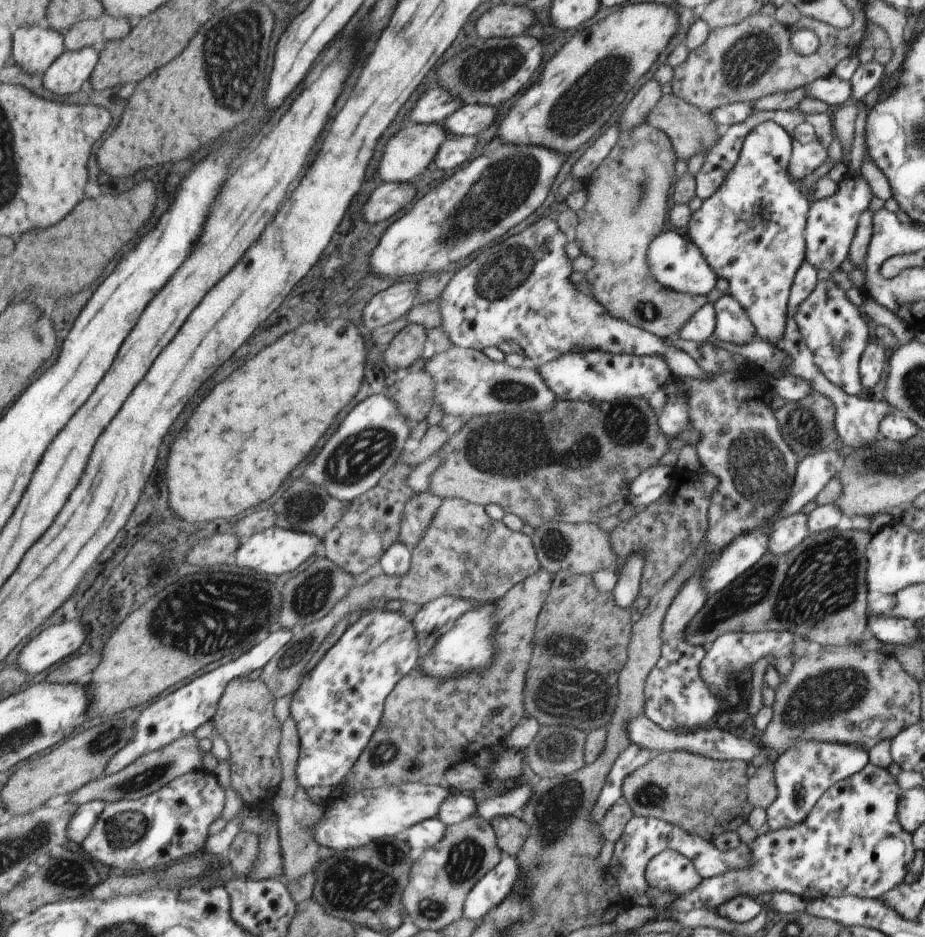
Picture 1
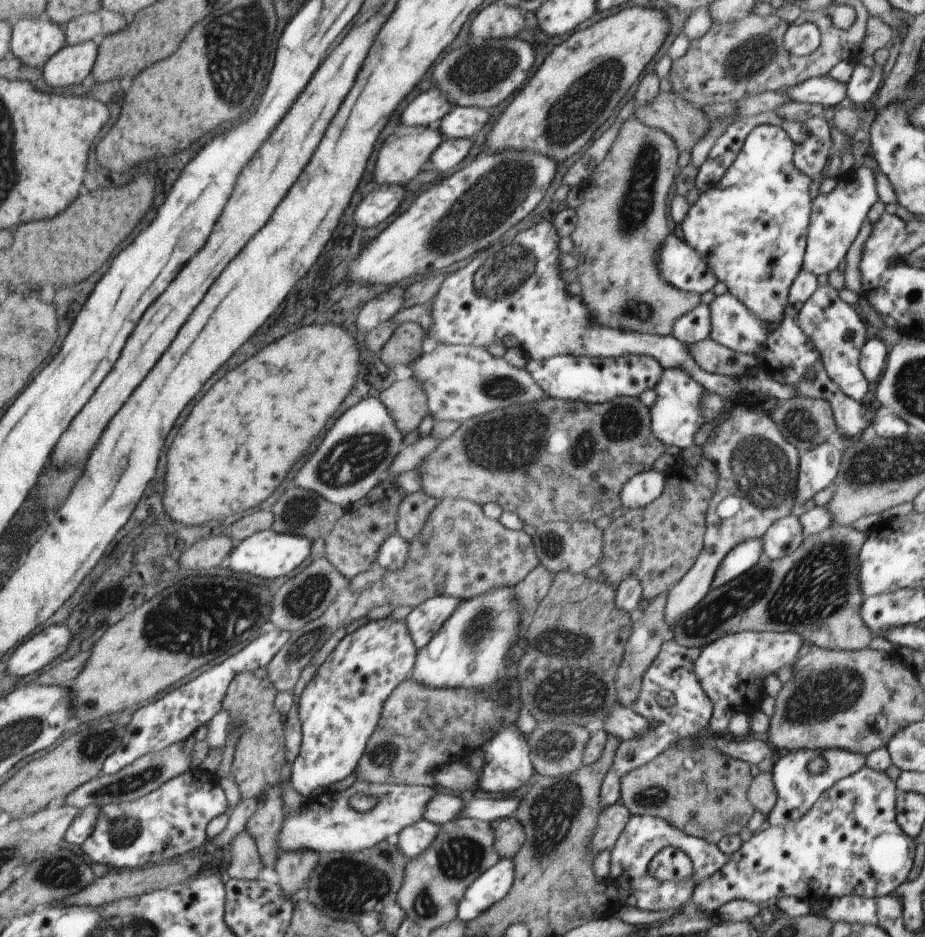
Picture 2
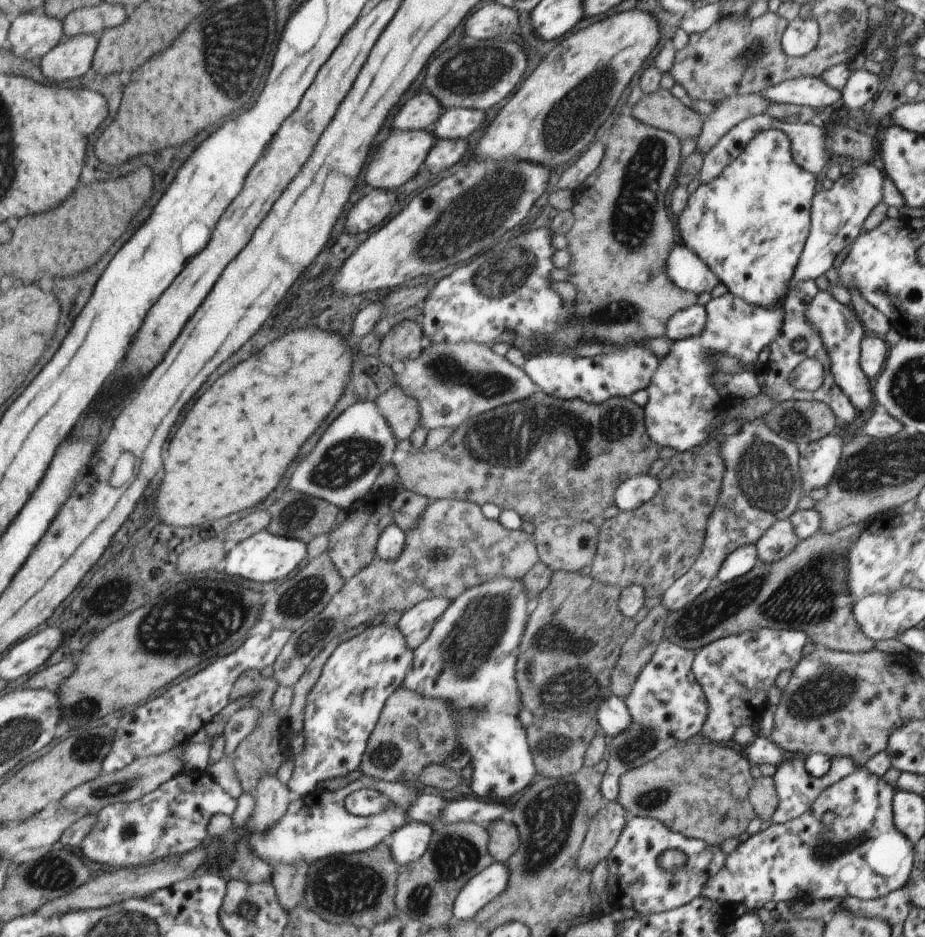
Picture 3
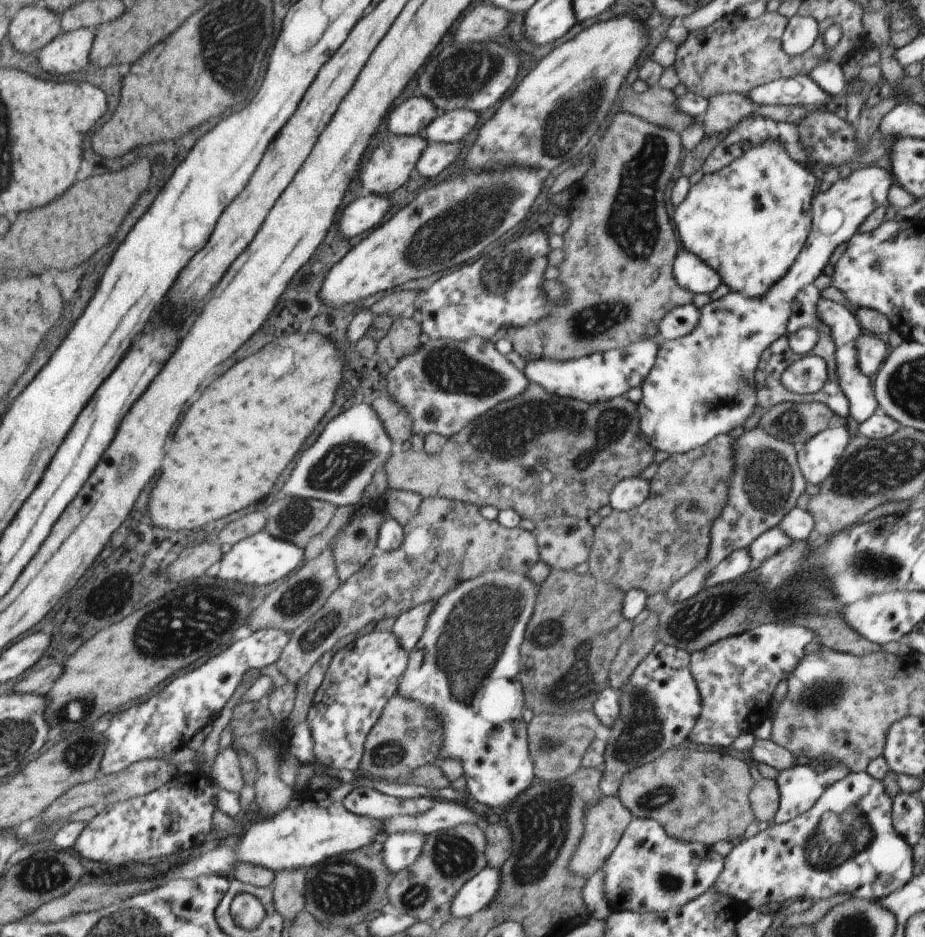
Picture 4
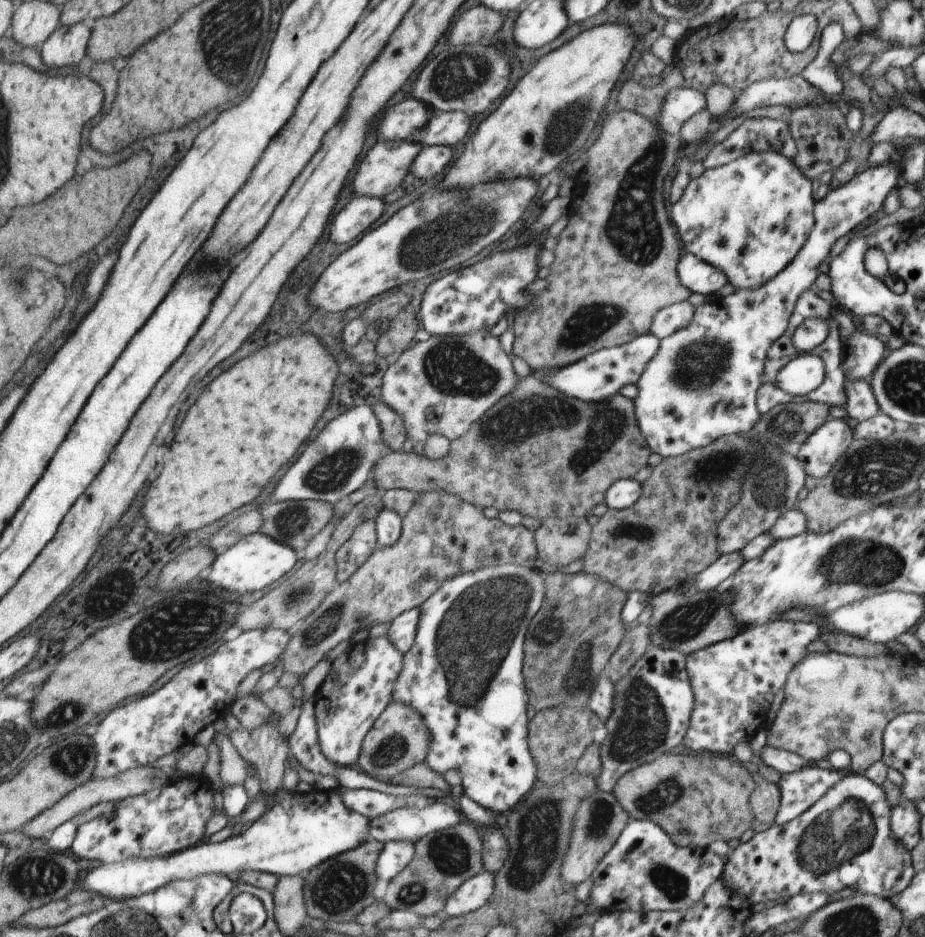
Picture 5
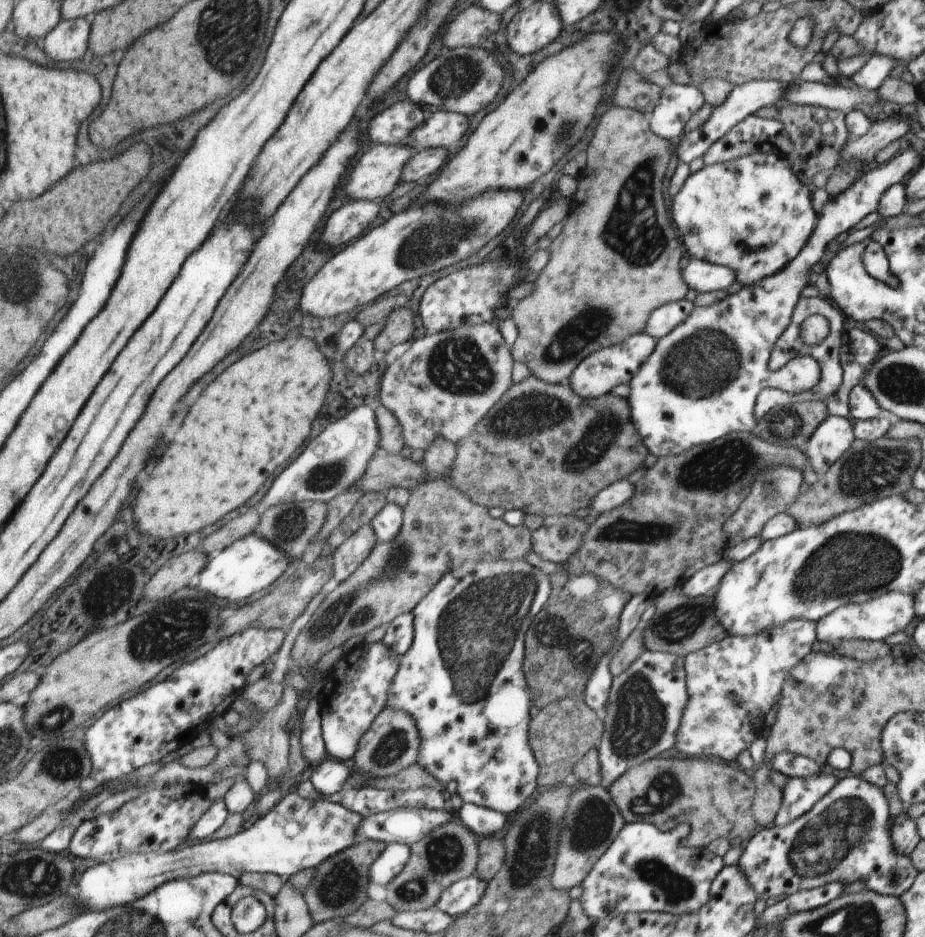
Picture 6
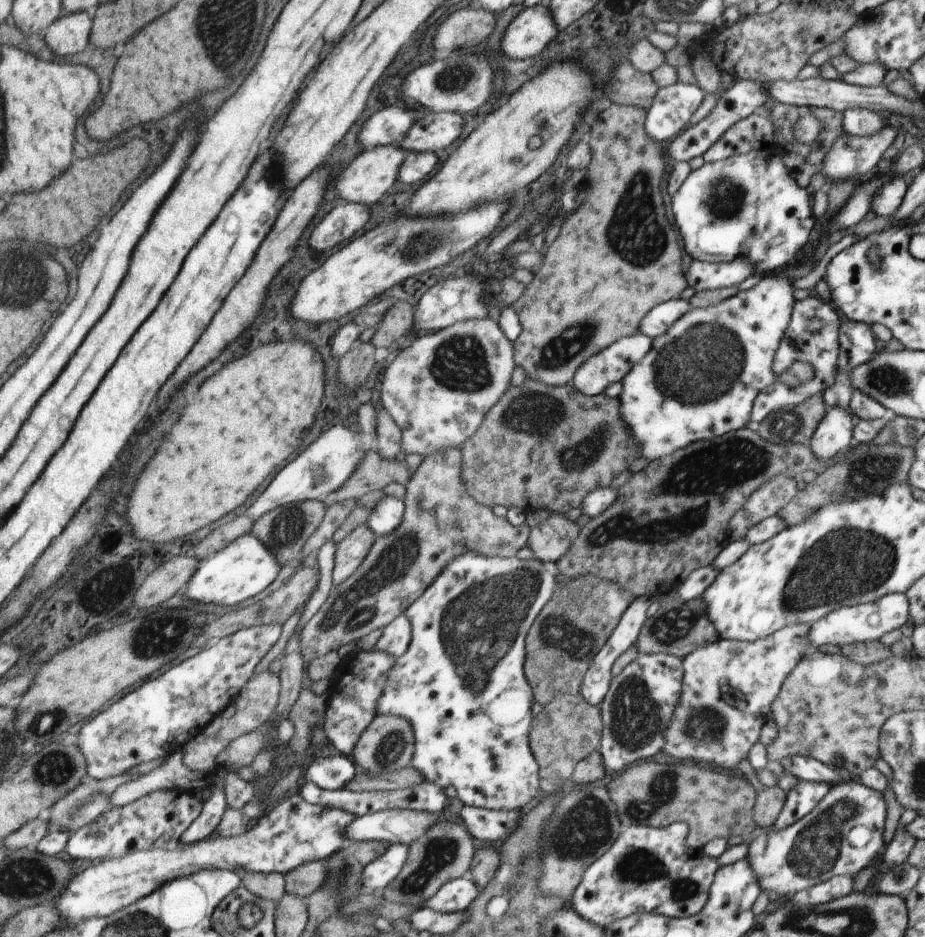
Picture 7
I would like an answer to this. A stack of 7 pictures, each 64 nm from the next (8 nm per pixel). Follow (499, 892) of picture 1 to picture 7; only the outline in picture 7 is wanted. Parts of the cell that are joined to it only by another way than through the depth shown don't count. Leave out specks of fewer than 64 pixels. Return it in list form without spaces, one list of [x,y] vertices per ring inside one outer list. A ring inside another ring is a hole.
[[[466,875],[459,879],[451,880],[425,904],[433,911],[441,913],[462,913],[482,893],[474,877]]]

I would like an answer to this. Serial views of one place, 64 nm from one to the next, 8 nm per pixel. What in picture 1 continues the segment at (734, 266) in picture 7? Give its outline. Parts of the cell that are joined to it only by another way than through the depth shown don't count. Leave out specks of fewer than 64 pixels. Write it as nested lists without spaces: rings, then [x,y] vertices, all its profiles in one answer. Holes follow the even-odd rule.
[[[668,229],[652,240],[648,252],[648,264],[654,278],[663,286],[676,292],[691,295],[707,295],[716,286],[719,276],[712,270],[702,251],[685,234],[676,229]]]

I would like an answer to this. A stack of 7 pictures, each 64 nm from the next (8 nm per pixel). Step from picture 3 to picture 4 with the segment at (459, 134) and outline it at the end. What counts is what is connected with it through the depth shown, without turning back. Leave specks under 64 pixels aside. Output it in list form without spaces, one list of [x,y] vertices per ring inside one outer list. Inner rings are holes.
[[[468,109],[440,112],[425,128],[424,138],[431,143],[453,143],[462,138],[478,124],[478,116]]]

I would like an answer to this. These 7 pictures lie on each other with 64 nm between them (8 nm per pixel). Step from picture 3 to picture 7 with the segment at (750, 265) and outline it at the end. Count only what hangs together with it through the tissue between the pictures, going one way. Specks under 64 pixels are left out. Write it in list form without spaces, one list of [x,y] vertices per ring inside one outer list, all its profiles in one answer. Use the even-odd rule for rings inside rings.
[[[751,150],[743,155],[737,157],[730,157],[726,160],[704,163],[699,169],[691,171],[688,178],[680,185],[680,188],[671,195],[672,200],[672,214],[674,214],[674,223],[679,224],[680,232],[684,239],[684,248],[688,249],[689,258],[691,260],[698,259],[709,263],[729,263],[736,258],[742,257],[746,259],[752,266],[753,272],[763,276],[764,274],[771,274],[782,270],[788,266],[788,262],[792,258],[796,258],[796,254],[806,246],[810,234],[812,234],[812,228],[814,228],[814,216],[812,216],[812,206],[810,206],[810,198],[808,198],[808,192],[801,186],[797,185],[797,182],[788,176],[785,164],[780,155],[766,154],[764,150]]]

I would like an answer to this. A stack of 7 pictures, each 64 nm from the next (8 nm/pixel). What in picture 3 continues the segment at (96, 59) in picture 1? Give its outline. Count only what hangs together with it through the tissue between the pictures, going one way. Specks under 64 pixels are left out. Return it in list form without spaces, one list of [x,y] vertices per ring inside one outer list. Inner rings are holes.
[[[88,33],[67,38],[40,61],[45,75],[56,82],[86,76],[94,67],[100,42],[100,36]]]

